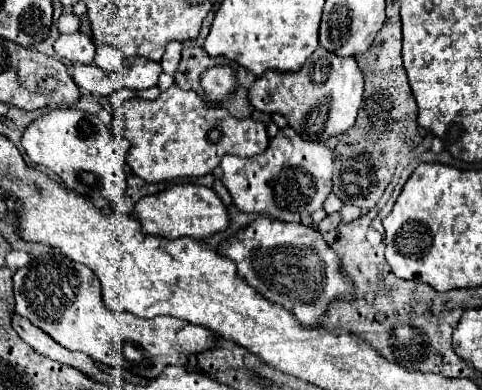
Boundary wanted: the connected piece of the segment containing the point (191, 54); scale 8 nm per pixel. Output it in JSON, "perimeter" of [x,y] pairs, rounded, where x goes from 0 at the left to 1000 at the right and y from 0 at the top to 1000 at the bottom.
{"perimeter":[[[384,115],[380,131],[376,131],[376,162],[359,192],[363,203],[363,218],[376,223],[376,228],[396,228],[413,244],[421,244],[421,228],[417,228],[417,192],[425,177],[442,172],[450,156],[438,151],[421,121],[409,121],[409,115]]]}

